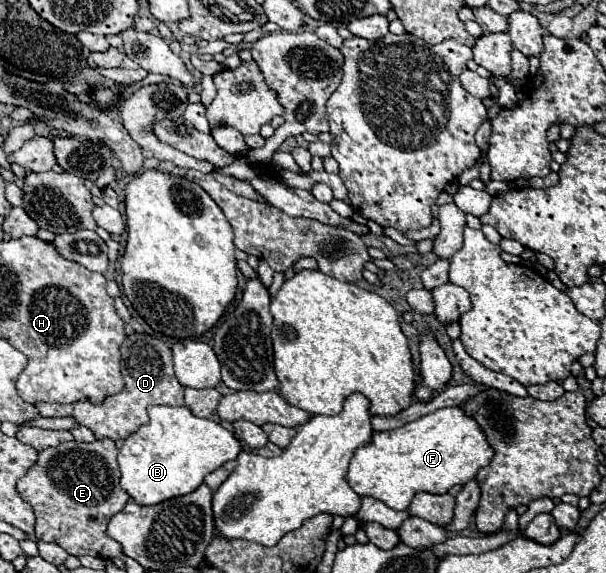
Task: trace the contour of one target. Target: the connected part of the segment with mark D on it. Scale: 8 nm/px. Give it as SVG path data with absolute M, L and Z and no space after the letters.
M131 333L125 337L123 345L121 345L121 373L125 379L125 387L123 391L115 393L115 395L107 395L101 405L93 405L91 401L75 401L75 403L35 403L37 411L41 417L71 417L75 419L79 425L89 427L97 439L127 439L137 427L141 427L143 423L149 421L147 417L147 407L149 405L183 405L183 385L175 379L173 373L173 357L171 357L171 349L155 335L149 333Z

